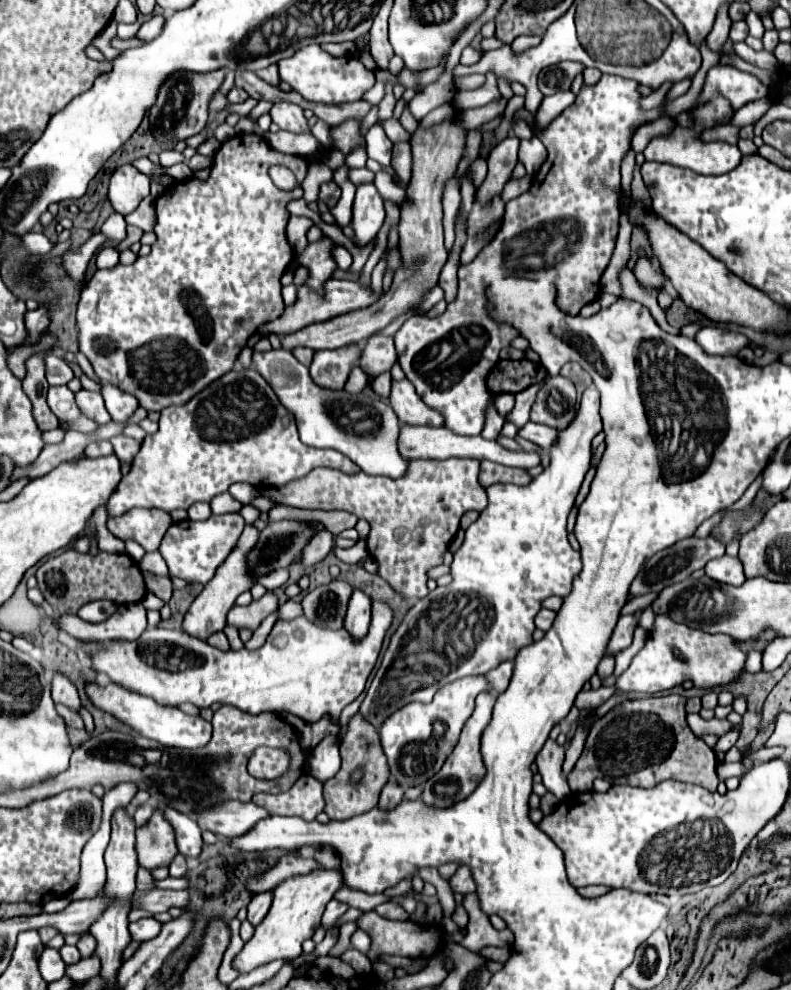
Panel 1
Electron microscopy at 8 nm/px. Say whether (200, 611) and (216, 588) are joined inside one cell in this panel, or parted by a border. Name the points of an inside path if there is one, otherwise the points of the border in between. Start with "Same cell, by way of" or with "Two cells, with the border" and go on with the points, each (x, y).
Same cell, by way of (204, 612)

